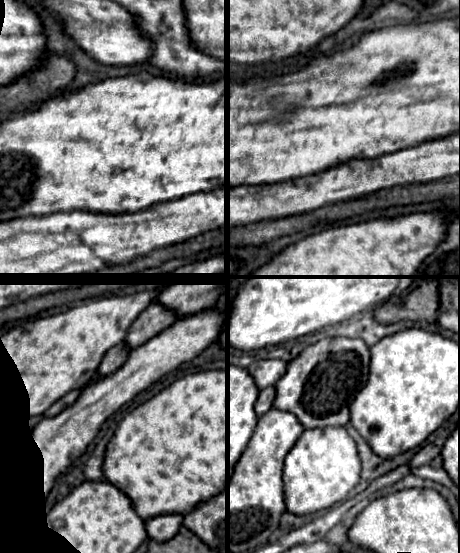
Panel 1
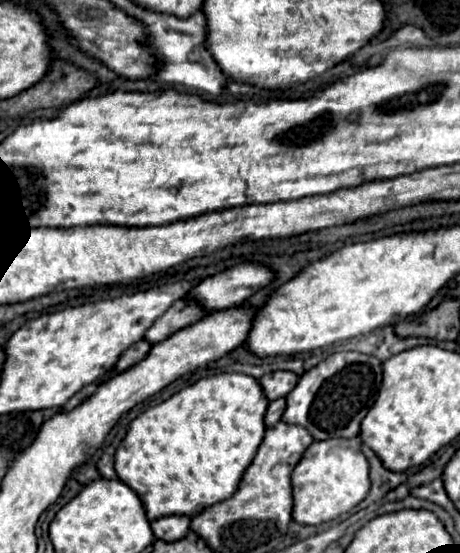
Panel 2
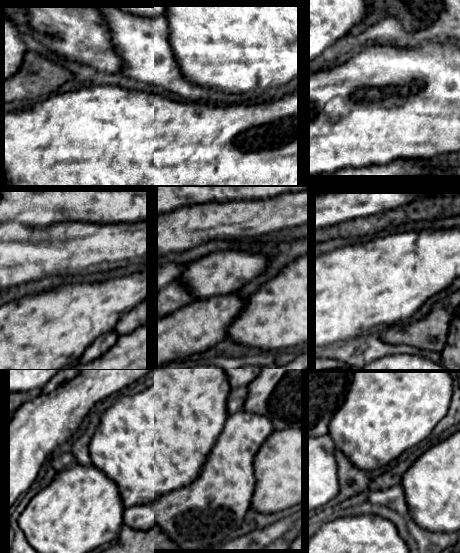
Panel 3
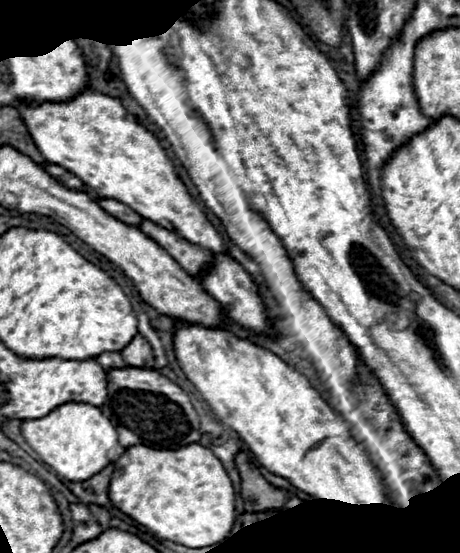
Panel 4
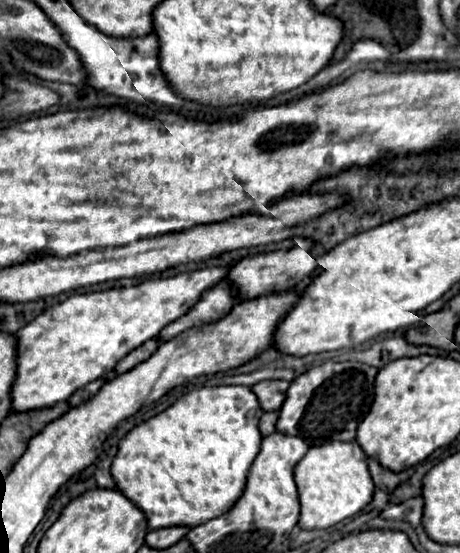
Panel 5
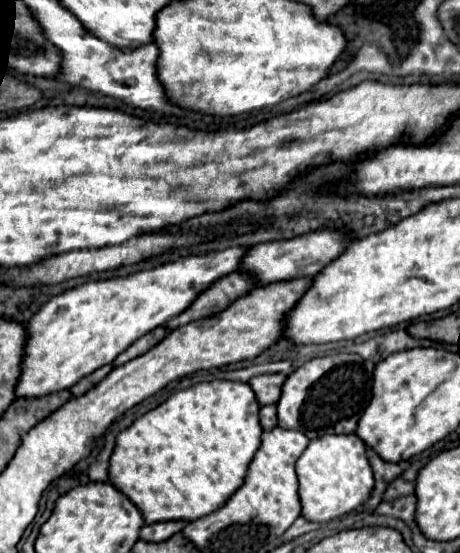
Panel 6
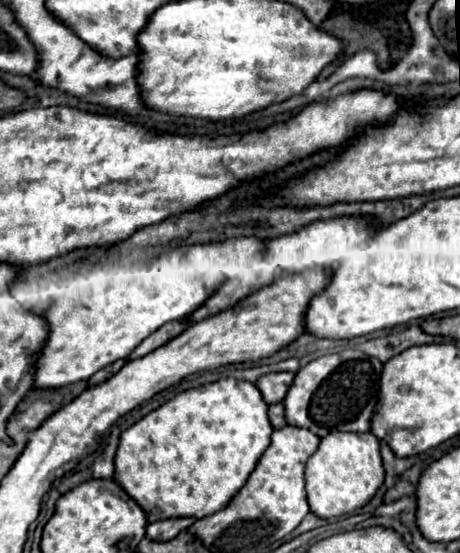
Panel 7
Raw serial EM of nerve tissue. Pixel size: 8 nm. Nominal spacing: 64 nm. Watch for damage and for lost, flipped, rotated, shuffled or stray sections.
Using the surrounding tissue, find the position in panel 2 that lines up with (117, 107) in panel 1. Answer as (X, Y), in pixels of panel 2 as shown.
(142, 119)

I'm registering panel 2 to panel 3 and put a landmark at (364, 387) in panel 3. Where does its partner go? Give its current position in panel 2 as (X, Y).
(397, 383)

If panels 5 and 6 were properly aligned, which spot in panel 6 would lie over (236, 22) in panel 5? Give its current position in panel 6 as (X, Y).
(241, 27)

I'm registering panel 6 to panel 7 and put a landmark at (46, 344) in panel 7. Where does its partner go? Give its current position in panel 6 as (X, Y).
(42, 344)

